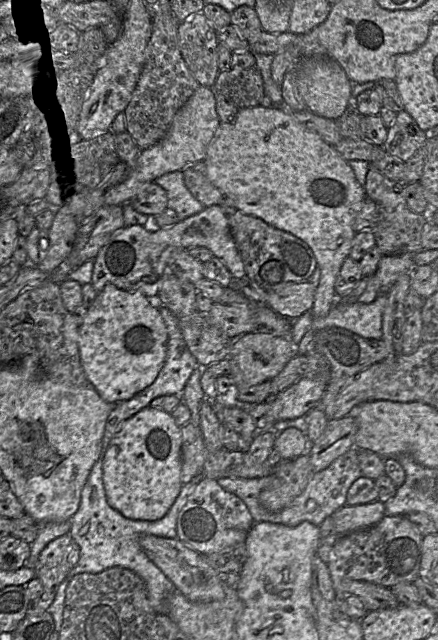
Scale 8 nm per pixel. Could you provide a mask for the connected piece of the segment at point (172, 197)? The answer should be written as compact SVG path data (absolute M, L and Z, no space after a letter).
M182 171L166 173L154 180L167 195L167 208L176 212L179 221L200 213L205 207L186 188Z

